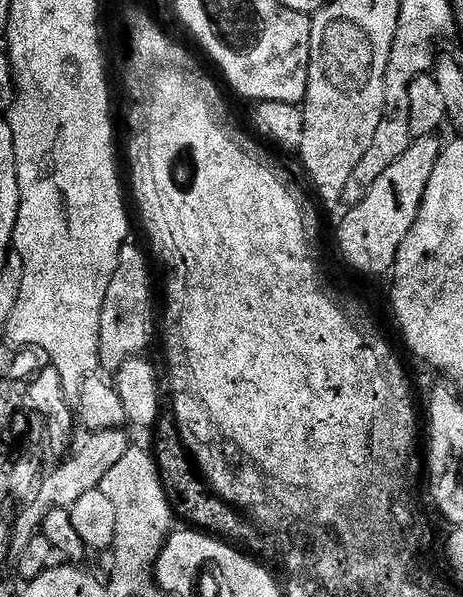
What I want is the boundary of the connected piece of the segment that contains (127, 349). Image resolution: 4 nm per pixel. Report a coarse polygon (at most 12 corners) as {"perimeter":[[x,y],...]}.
{"perimeter":[[120,250],[100,314],[99,365],[117,373],[153,332],[150,264]]}

